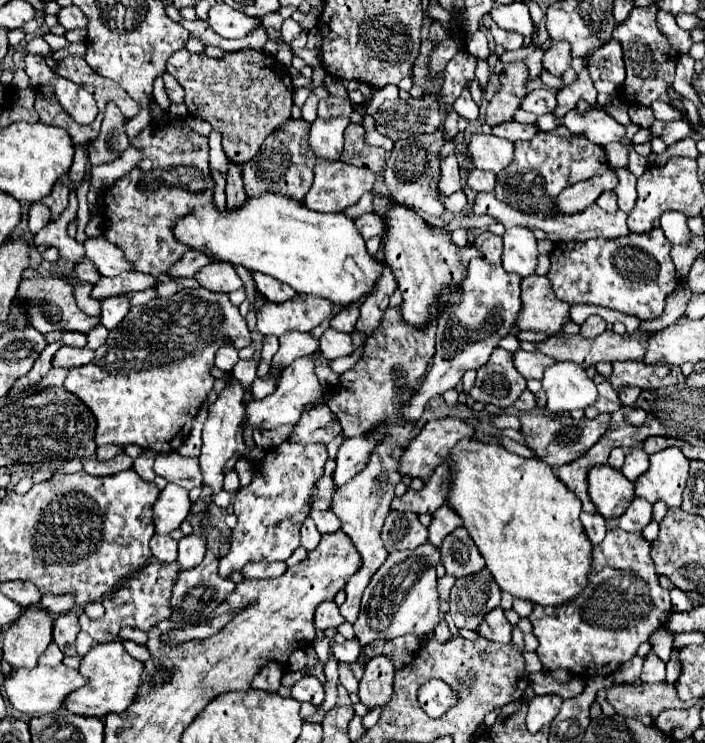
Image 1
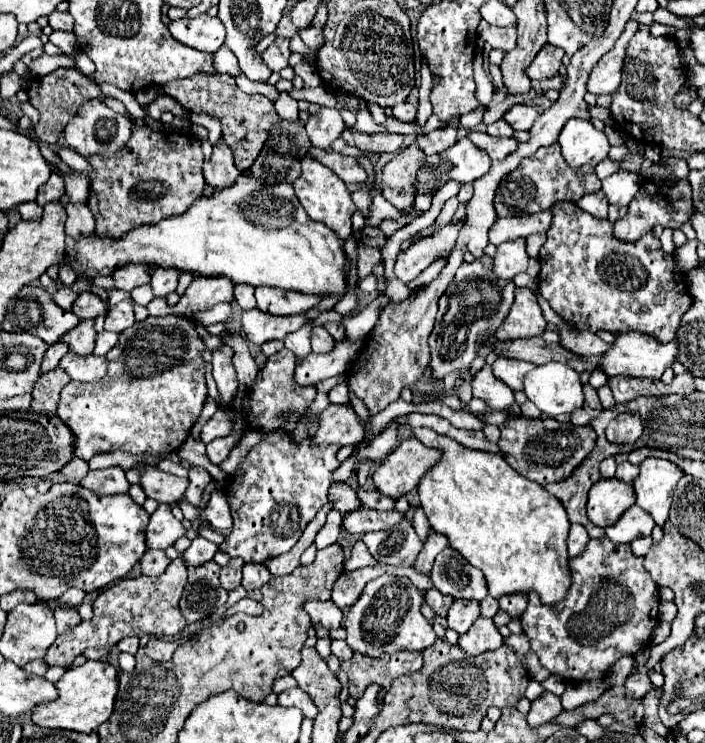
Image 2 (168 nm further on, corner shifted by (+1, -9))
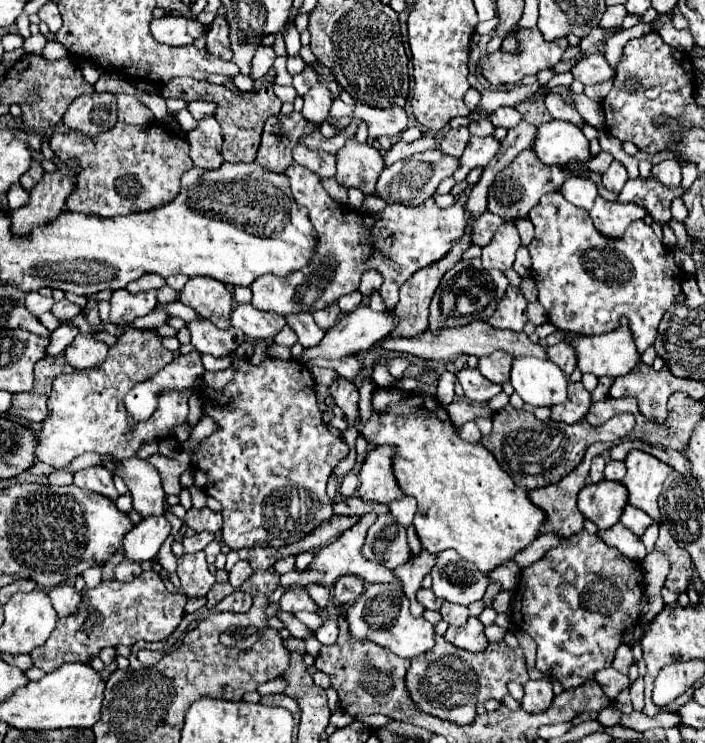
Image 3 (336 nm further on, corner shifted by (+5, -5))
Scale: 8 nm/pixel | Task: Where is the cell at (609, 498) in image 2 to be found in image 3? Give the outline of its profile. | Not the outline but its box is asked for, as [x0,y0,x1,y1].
[578,481,628,529]

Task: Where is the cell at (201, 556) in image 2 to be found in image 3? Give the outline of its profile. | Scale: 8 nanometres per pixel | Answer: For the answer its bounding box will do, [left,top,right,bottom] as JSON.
[182,531,214,553]

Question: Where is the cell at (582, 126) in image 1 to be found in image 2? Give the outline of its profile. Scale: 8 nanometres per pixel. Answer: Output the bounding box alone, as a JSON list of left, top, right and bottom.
[558,119,610,167]

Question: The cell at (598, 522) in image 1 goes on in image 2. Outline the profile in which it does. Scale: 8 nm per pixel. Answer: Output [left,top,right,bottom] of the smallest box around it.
[568,525,588,557]

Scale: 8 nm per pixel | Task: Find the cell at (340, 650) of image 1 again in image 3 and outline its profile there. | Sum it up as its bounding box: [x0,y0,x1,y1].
[316,619,338,645]

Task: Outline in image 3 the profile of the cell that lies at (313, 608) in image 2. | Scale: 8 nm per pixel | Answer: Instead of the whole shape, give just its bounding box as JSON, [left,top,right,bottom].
[280,585,322,613]

